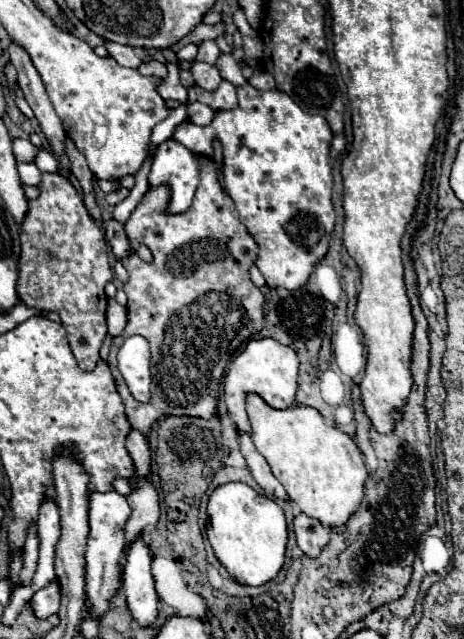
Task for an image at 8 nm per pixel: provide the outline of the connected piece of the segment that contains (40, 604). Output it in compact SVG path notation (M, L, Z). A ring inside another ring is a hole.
M53 579L47 587L39 589L33 595L31 601L33 601L37 617L49 617L49 615L57 613L59 607L61 607L61 587L59 587L59 581Z

